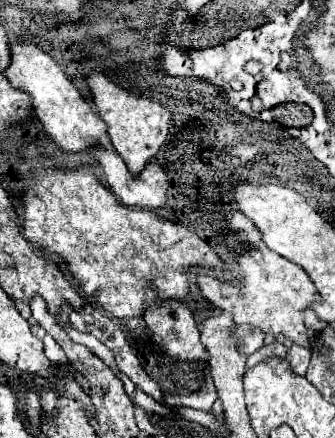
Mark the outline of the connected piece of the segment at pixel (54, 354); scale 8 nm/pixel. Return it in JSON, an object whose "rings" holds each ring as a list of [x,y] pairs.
{"rings":[[[52,336],[42,338],[42,342],[44,342],[44,354],[46,354],[46,358],[48,358],[50,362],[54,362],[54,364],[60,364],[60,362],[68,364],[66,354],[64,354],[64,352],[62,352],[62,348],[54,342],[54,338],[52,338]]]}

